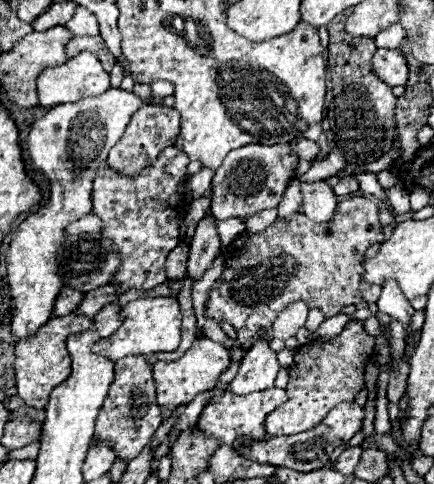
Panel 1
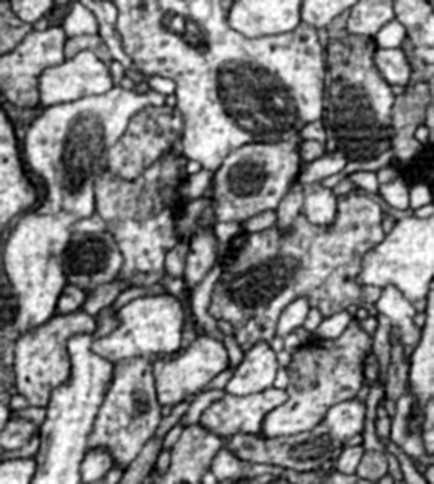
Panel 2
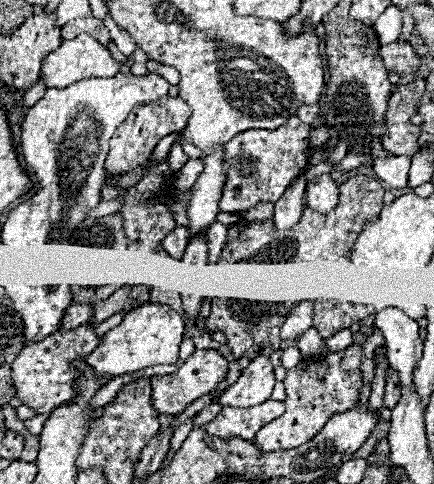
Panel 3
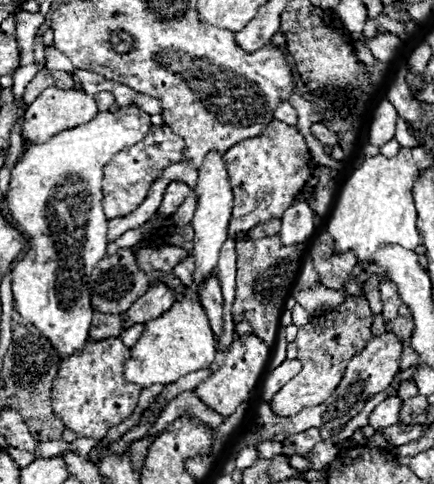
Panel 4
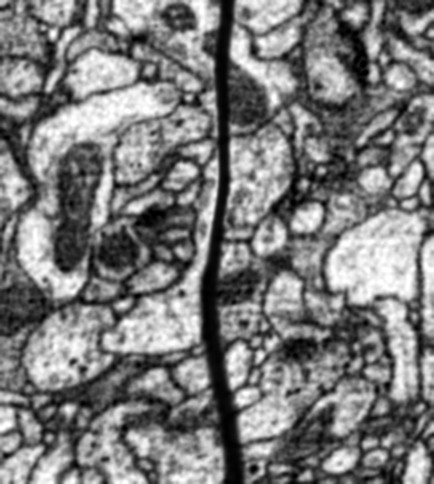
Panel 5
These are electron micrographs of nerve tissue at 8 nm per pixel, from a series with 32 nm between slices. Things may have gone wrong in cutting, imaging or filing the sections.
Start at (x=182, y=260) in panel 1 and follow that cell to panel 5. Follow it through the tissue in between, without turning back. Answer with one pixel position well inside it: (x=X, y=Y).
(x=183, y=252)

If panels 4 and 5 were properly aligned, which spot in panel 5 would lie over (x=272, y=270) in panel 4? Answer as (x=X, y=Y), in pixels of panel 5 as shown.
(x=236, y=275)

